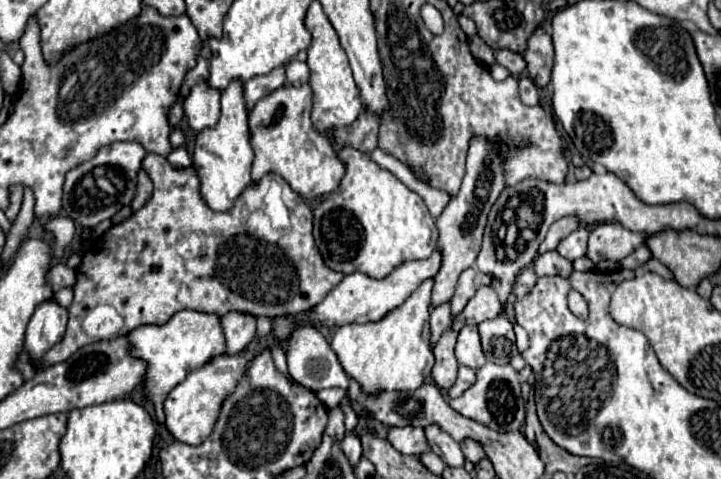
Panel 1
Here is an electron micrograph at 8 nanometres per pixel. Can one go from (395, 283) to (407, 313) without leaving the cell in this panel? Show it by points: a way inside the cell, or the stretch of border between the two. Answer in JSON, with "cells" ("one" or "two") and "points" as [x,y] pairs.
{"cells":"two","points":[[353,324],[381,321],[393,309],[398,309],[403,305],[413,294],[413,291],[416,291],[421,286],[423,281],[433,278]]}

